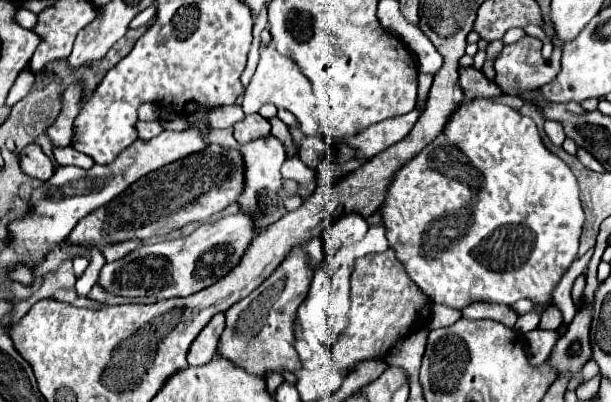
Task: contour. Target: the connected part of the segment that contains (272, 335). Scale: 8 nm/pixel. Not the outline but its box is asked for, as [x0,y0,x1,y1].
[219,247,313,379]

